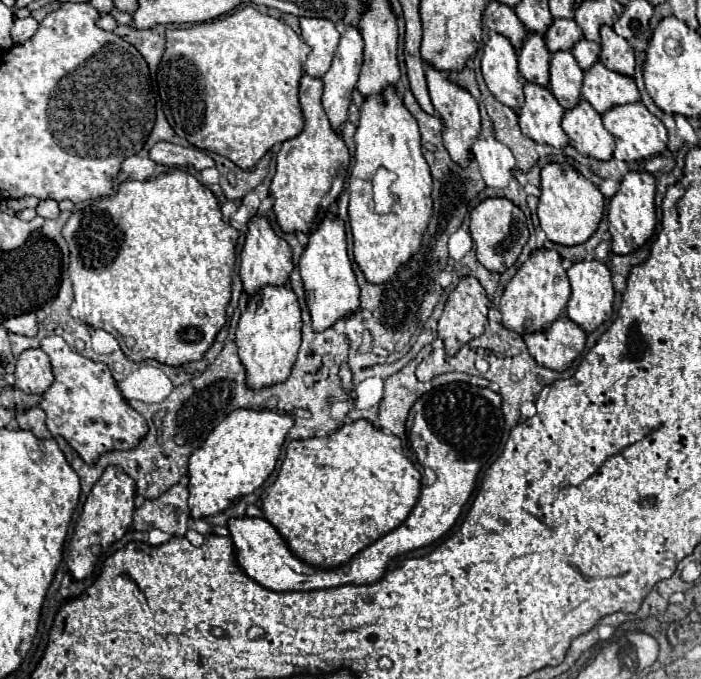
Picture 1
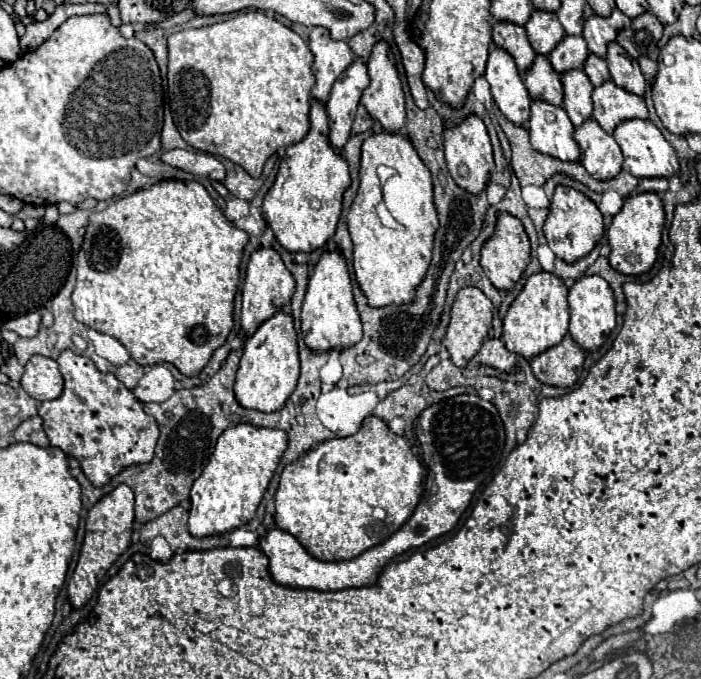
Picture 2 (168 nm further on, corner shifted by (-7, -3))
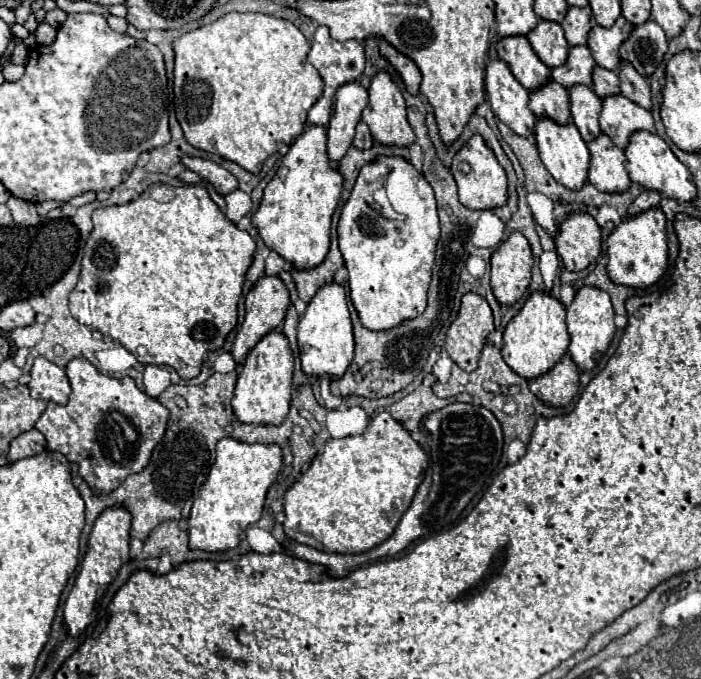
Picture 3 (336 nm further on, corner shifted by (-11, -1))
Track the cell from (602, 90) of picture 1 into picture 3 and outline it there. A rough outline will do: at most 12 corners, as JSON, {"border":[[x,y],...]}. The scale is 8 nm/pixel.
{"border":[[622,94],[602,98],[600,128],[618,148],[652,114]]}

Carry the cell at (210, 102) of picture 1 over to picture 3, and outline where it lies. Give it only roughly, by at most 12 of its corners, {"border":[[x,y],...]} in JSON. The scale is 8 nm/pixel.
{"border":[[288,20],[174,40],[186,140],[258,174],[324,80]]}

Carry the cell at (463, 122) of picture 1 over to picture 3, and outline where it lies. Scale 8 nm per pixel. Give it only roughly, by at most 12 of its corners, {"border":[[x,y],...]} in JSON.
{"border":[[480,134],[450,170],[460,202],[486,210],[506,202],[506,172]]}

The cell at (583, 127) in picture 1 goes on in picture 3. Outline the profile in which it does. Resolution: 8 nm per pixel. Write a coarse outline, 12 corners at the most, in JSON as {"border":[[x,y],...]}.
{"border":[[606,134],[588,142],[588,180],[598,190],[628,190],[624,150]]}

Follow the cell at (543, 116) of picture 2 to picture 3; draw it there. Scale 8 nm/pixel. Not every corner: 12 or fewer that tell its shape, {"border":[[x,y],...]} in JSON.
{"border":[[538,118],[536,146],[548,172],[576,190],[590,152],[572,122]]}

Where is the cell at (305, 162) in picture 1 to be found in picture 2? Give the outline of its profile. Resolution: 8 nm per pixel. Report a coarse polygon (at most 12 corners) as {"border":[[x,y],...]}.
{"border":[[312,100],[308,134],[286,148],[262,216],[288,252],[336,230],[350,186]]}

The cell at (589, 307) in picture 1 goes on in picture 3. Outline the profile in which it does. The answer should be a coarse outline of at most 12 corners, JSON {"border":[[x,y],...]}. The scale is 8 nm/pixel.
{"border":[[584,286],[568,306],[568,354],[592,370],[616,332],[608,292]]}

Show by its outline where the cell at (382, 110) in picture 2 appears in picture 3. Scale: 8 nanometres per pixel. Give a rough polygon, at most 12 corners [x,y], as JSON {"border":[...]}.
{"border":[[378,72],[362,112],[372,138],[410,146],[416,136],[390,72]]}

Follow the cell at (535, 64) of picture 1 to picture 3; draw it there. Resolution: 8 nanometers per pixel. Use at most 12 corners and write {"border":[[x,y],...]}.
{"border":[[548,80],[530,92],[530,110],[570,120],[568,90]]}

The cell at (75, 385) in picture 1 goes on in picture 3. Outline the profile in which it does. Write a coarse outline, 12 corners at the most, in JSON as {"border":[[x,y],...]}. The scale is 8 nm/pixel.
{"border":[[68,362],[36,428],[94,494],[146,468],[168,410],[130,376]]}

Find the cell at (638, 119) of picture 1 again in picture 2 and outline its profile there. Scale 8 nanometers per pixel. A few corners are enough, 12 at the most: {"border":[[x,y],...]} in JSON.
{"border":[[650,120],[614,130],[626,172],[636,178],[680,174],[674,148]]}

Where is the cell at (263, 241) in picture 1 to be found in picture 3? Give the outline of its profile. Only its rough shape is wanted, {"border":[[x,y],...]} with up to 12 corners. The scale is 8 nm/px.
{"border":[[278,276],[256,280],[246,294],[246,318],[232,354],[248,350],[278,328],[290,292]]}

